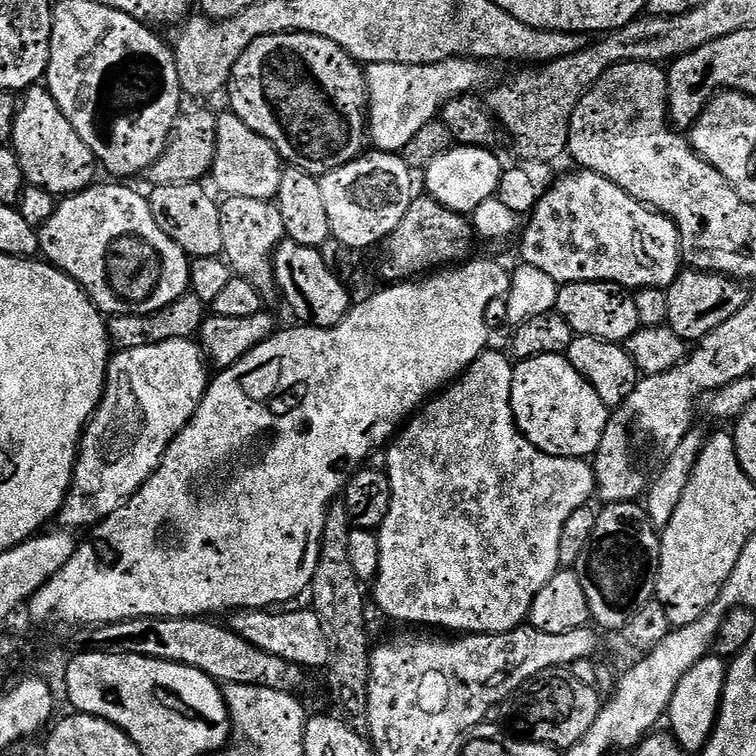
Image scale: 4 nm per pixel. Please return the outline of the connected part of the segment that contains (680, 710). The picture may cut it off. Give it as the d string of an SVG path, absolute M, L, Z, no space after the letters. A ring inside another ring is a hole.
M715 654L703 656L694 666L690 666L690 670L686 670L686 674L682 674L682 682L678 682L678 690L674 690L674 698L670 698L670 706L666 713L666 724L672 727L669 728L670 734L684 747L685 753L703 753L709 738L712 737L712 732L716 729L716 720L720 716L720 703L722 702L724 683L727 677L728 664Z

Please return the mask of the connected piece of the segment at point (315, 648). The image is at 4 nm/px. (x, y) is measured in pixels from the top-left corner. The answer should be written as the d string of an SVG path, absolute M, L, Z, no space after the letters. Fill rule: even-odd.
M240 610L231 617L230 627L258 650L274 654L291 664L299 664L305 670L311 668L327 669L332 663L332 642L320 623L318 614L311 610L305 612L284 612L288 610Z

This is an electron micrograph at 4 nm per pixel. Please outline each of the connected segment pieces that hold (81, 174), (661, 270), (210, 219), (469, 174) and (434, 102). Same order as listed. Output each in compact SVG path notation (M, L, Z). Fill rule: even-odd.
M33 86L23 93L10 144L20 160L25 181L46 189L57 198L83 192L97 179L98 161L95 154L88 149L86 142L82 142L82 138L78 138L74 126L70 126L47 87Z
M576 170L573 176L564 176L548 193L546 191L539 197L536 207L532 209L527 217L528 225L523 225L520 240L520 260L532 267L537 267L543 273L548 274L559 286L566 284L581 284L582 282L598 282L599 284L616 284L625 290L637 290L641 288L661 288L667 290L669 286L676 281L676 277L682 271L682 257L680 255L680 235L676 229L676 223L668 219L666 216L653 212L644 204L640 204L634 198L630 198L630 194L626 194L626 190L622 190L614 182L610 182L606 178L602 178L596 172L586 172Z
M203 183L195 184L158 184L151 189L148 205L154 214L154 222L182 246L189 257L220 256L224 251L222 226L220 225L220 204L212 201Z
M453 146L423 169L427 195L452 212L471 214L482 202L493 199L499 190L500 160L489 147Z
M457 58L443 60L437 64L395 64L394 62L382 62L370 64L366 68L368 81L368 134L373 144L381 152L403 153L404 147L422 130L422 126L433 123L441 115L441 108L451 100L458 99L475 93L475 88L480 88L488 80L487 63Z

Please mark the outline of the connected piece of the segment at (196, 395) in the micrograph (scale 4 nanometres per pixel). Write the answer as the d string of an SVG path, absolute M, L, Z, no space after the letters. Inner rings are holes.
M195 339L171 340L139 350L117 351L108 361L108 376L104 379L104 394L100 397L100 404L80 435L72 486L59 510L59 523L64 523L61 525L68 530L88 530L121 508L156 473L174 438L194 418L202 398L208 393L209 383L210 368Z

